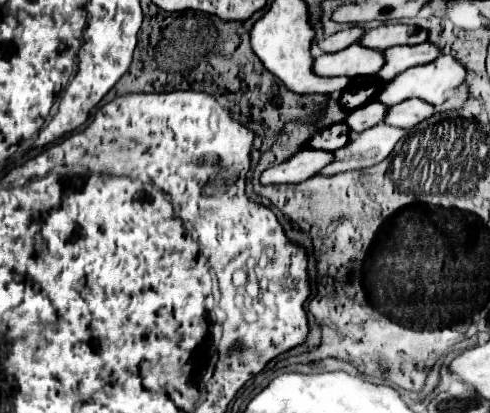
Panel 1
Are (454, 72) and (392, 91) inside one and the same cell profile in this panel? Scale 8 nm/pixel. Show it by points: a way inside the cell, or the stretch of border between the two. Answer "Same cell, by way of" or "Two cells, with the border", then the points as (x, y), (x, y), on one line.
Same cell, by way of (423, 84)

